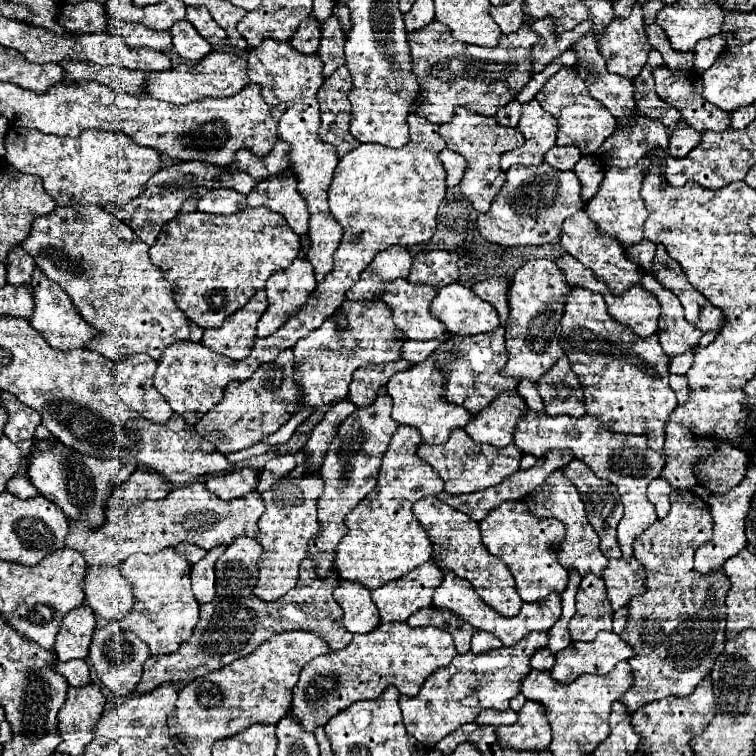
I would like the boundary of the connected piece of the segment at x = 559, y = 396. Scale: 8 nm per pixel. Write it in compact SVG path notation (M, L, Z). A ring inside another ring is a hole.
M562 356L546 376L538 382L538 392L542 396L548 416L574 416L580 418L586 414L584 392L578 376L570 370L568 358Z

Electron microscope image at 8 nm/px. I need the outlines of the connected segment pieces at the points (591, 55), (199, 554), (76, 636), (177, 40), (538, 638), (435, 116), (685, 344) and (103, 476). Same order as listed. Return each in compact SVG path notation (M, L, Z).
M594 34L578 40L572 48L578 50L578 62L574 64L574 70L588 84L590 96L600 100L612 112L612 116L630 116L634 112L634 86L628 78L610 74L606 70Z
M178 544L176 546L188 560L194 560L194 562L198 562L200 558L204 558L206 556L206 550L202 550L202 548L196 548L196 546L192 546L192 544Z
M82 604L80 608L74 608L60 624L60 630L56 634L54 652L58 660L74 660L74 658L86 658L92 632L96 628L96 616L94 612Z
M180 20L170 28L174 38L174 50L186 60L202 60L212 52L212 46L196 32L196 28L188 20Z
M530 632L516 646L502 646L484 654L468 652L458 654L446 668L438 668L430 674L426 684L420 688L418 696L400 696L400 708L404 716L406 730L422 744L434 746L446 734L454 732L458 726L472 722L482 708L508 710L508 702L520 692L522 680L528 676L530 656L548 644L546 632Z
M432 20L420 30L408 32L414 76L418 76L420 84L420 94L412 106L412 112L436 124L450 122L458 106L484 116L492 116L500 106L514 100L514 96L530 80L530 48L536 42L538 36L530 30L530 24L524 24L518 32L502 34L496 48L462 44L454 40L446 24L440 24L438 20Z
M652 274L642 276L642 286L652 292L656 300L660 300L662 314L658 320L658 338L662 350L668 356L676 356L686 348L694 348L700 342L702 332L684 320L680 300L668 288L662 288L662 284L658 284Z
M58 440L54 442L56 442L54 446L50 446L48 442L40 444L38 452L28 462L28 470L26 470L28 478L44 498L48 498L50 502L62 508L68 520L72 522L82 520L88 522L90 528L100 528L106 520L106 508L114 488L136 470L138 462L134 458L98 460L98 458L82 456L76 450L60 444Z

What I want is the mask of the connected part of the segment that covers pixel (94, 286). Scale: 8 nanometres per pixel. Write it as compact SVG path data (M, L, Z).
M56 206L52 214L38 216L30 230L30 236L22 242L22 248L36 260L38 268L54 280L70 296L78 314L96 328L98 336L88 344L90 350L118 362L130 354L144 352L158 360L162 352L176 340L188 340L190 328L186 314L174 304L174 286L162 278L158 266L150 262L148 246L124 222L116 220L102 206Z

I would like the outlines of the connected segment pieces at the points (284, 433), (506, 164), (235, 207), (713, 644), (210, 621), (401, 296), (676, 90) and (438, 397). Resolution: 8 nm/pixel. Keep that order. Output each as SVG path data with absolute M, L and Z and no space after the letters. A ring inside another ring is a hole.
M302 408L302 412L296 412L274 436L268 436L264 442L266 442L266 444L284 444L284 442L288 442L290 436L294 434L294 430L296 430L312 412L314 412L312 408Z
M536 100L522 104L522 116L518 132L524 136L524 146L504 152L500 156L500 168L506 172L514 164L538 166L544 162L544 154L556 144L556 120L542 110Z
M230 188L208 190L206 196L202 196L198 202L200 212L212 212L212 214L234 214L246 206L248 206L246 196Z
M672 490L668 516L656 520L634 540L634 558L646 572L646 592L626 604L628 620L620 634L634 650L634 656L628 660L634 684L620 698L630 712L670 694L692 694L698 682L712 672L716 656L724 650L724 600L730 582L724 572L702 574L694 570L694 552L710 542L712 528L710 508L700 496L690 490Z
M304 558L300 564L300 582L298 596L284 596L276 602L264 602L256 596L248 598L214 598L210 604L202 604L200 622L194 630L194 636L182 644L182 648L174 654L166 656L150 656L144 666L142 680L136 686L138 694L146 694L164 682L190 682L206 672L228 666L230 662L252 654L258 646L262 646L268 638L282 632L302 630L312 632L318 638L326 640L330 650L342 650L352 642L352 632L348 632L342 624L342 608L334 600L334 588L338 586L340 576L336 568L332 568L332 576L320 580L316 576L316 568L312 566L312 558Z
M398 278L384 288L380 300L392 308L396 326L406 332L410 340L434 340L446 334L446 326L430 312L434 296L434 288Z
M660 66L654 70L654 80L656 80L656 94L664 102L674 106L690 128L694 128L698 132L704 132L704 130L724 132L730 128L730 112L722 112L722 108L718 108L702 98L702 80L700 80L698 72L674 72L666 66Z
M430 356L426 362L416 364L404 372L396 372L390 382L386 384L388 394L394 400L392 408L392 418L400 424L408 424L418 430L422 442L426 444L444 444L448 440L450 430L454 428L464 428L470 422L470 412L464 408L458 408L454 404L448 404L442 394L442 384L444 378L438 374L438 368L434 366L434 358Z

